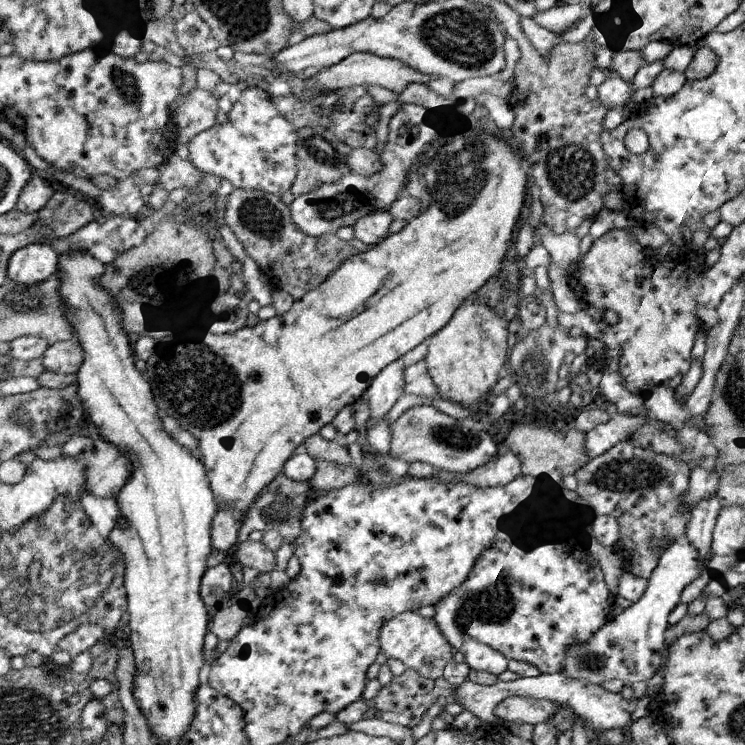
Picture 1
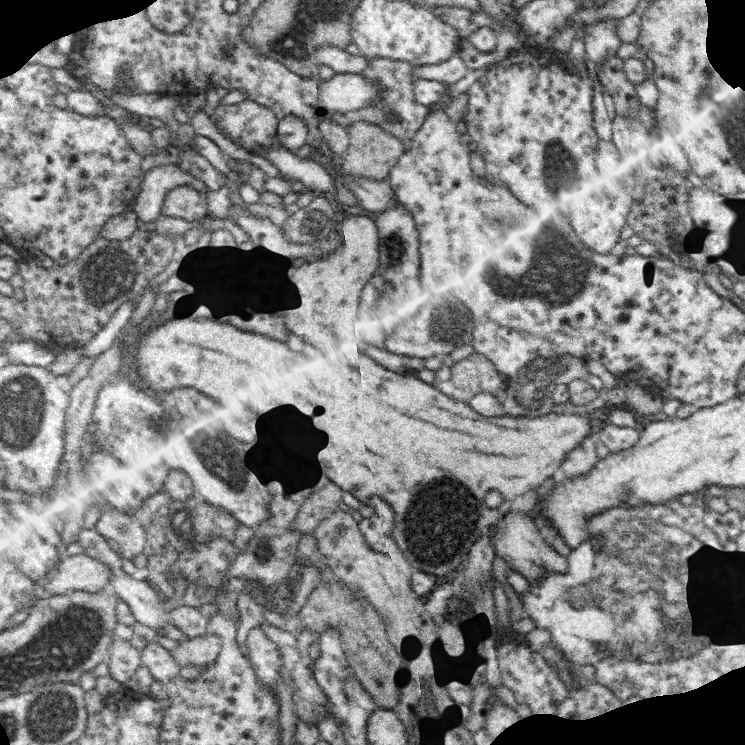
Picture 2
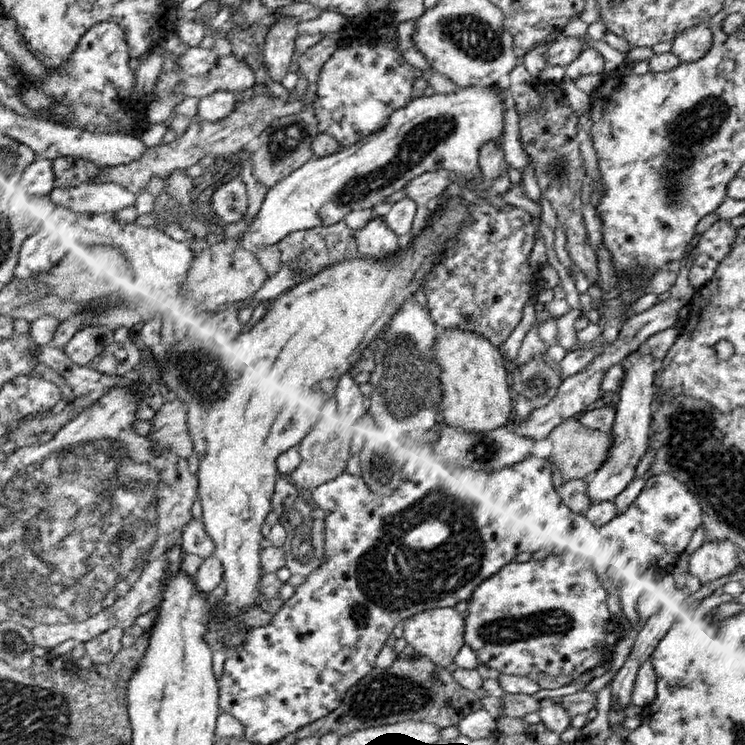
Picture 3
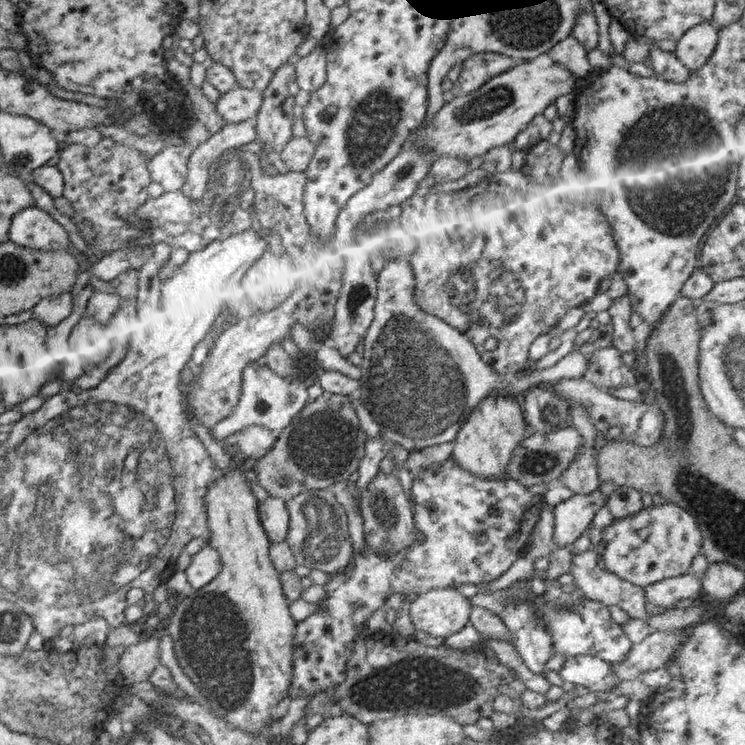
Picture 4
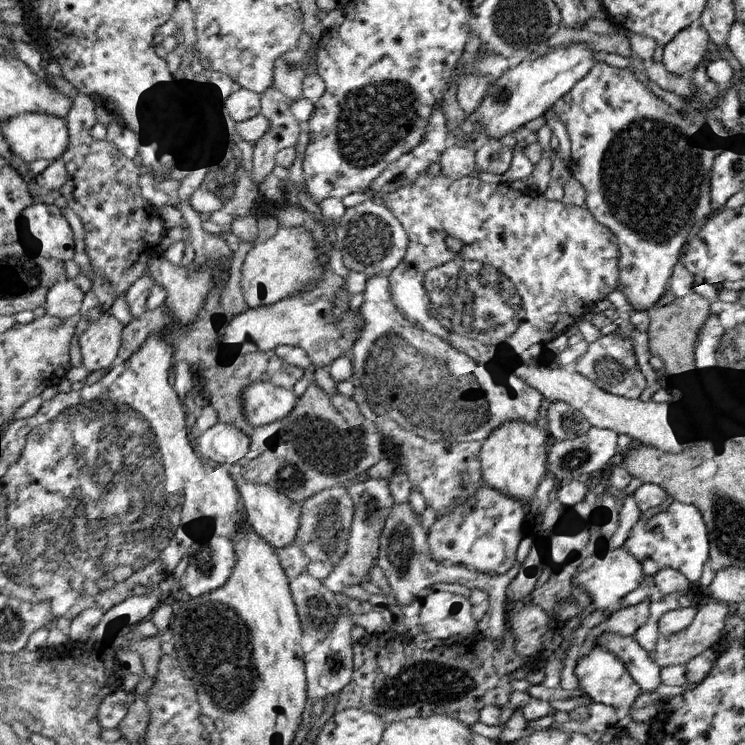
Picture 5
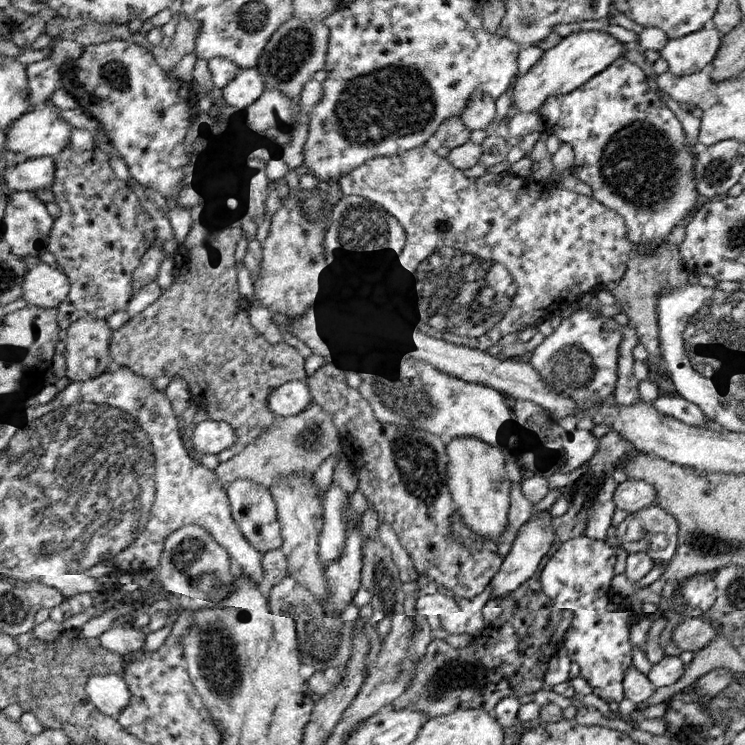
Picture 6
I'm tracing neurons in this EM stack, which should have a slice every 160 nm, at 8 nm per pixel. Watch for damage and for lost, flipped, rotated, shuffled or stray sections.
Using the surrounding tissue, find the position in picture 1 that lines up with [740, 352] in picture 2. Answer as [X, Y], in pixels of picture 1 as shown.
[246, 723]

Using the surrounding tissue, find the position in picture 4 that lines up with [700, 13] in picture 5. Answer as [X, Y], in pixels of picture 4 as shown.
[712, 9]

